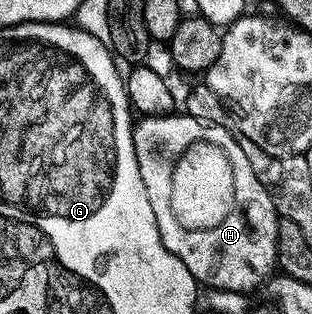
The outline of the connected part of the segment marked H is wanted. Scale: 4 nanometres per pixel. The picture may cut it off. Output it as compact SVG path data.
M174 112L157 118L142 117L134 125L133 143L139 160L139 176L143 176L143 188L147 188L147 200L151 200L159 236L165 247L187 264L187 272L191 272L193 279L205 288L240 294L265 286L278 265L279 215L273 197L259 176L255 176L255 168L251 168L234 131L190 118L184 112Z

